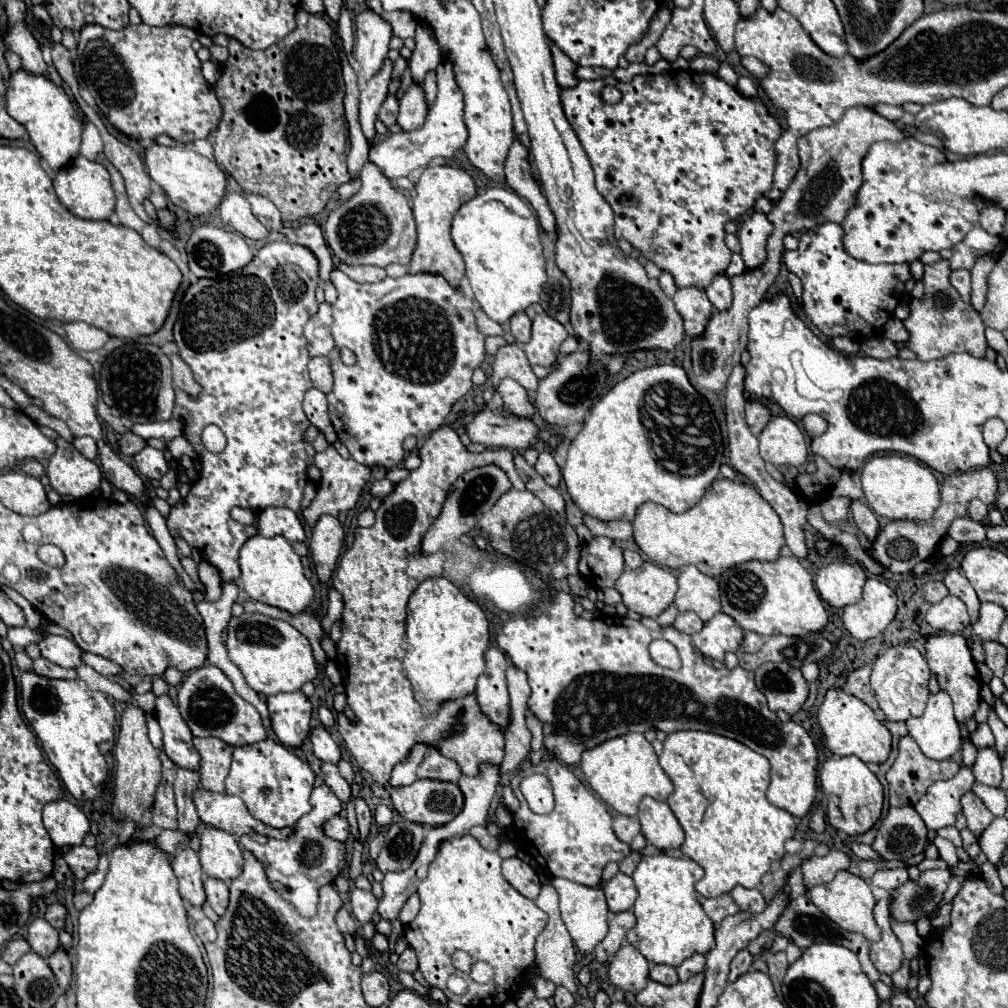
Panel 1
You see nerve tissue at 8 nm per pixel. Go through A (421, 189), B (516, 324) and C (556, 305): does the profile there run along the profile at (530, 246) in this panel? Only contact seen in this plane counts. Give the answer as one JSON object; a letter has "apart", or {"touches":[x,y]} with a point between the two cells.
{"A":{"touches":[451,236]},"B":{"touches":[515,313]},"C":{"touches":[545,265]}}

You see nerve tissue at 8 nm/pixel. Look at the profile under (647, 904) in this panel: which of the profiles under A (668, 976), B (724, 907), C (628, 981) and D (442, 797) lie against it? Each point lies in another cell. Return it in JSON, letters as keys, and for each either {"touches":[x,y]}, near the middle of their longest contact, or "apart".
{"A":{"touches":[664,964]},"B":{"touches":[706,913]},"C":{"touches":[638,950]},"D":"apart"}

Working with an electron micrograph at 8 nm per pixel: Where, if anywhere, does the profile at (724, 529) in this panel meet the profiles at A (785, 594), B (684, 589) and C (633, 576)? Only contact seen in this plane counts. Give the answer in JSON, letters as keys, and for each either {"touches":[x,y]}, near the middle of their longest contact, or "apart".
{"A":{"touches":[750,560]},"B":{"touches":[699,570]},"C":{"touches":[659,564]}}

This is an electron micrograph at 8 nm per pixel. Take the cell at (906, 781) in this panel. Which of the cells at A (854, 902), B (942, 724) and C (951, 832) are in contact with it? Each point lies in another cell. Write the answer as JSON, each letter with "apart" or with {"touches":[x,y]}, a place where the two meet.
{"A":"apart","B":{"touches":[925,754]},"C":"apart"}

